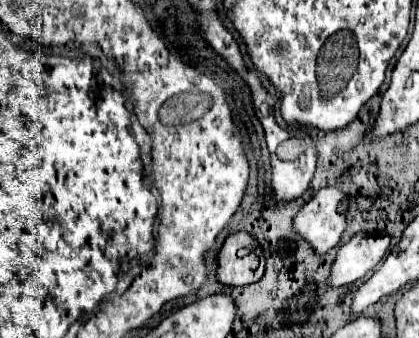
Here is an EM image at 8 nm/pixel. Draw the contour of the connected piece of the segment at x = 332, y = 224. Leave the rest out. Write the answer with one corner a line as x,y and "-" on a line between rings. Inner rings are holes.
324,187
296,213
292,229
304,237
318,255
326,255
342,237
346,227
346,209
348,195
338,187

